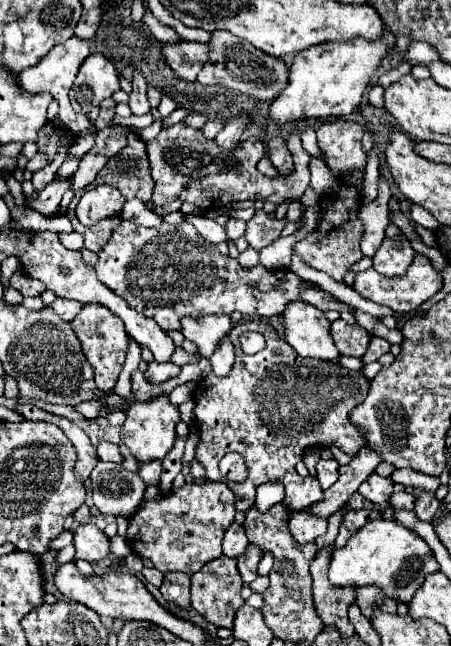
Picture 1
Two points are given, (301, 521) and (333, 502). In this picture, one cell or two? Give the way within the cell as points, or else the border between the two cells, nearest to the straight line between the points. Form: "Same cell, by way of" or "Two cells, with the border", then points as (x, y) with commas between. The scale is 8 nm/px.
Two cells, with the border (307, 510), (308, 512), (315, 514), (317, 517), (328, 519)

